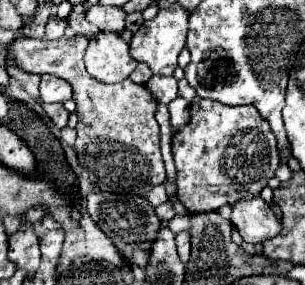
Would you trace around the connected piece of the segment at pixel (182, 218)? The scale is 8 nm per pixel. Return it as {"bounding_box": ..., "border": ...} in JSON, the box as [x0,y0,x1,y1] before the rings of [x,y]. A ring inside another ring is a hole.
{"bounding_box":[166,214,190,234],"border":[[[176,214],[176,216],[174,216],[170,222],[166,222],[166,224],[168,224],[168,228],[170,228],[174,234],[178,234],[178,232],[190,228],[190,216],[188,216],[188,214]]]}

